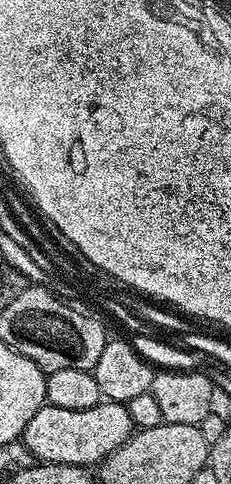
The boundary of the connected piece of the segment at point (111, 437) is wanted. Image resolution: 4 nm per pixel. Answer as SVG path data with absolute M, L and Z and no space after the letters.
M104 399L89 410L61 410L61 406L44 404L29 426L25 426L21 437L25 446L35 455L36 461L45 464L98 465L106 456L113 454L133 435L133 425L126 404L116 404L114 400Z

